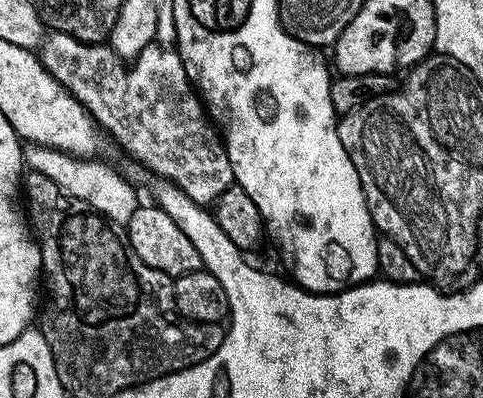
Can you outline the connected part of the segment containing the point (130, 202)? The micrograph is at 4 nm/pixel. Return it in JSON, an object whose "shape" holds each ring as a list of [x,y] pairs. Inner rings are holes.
{"shape":[[[29,145],[23,151],[25,165],[31,170],[47,174],[61,189],[72,197],[88,200],[97,212],[108,217],[115,224],[125,225],[140,207],[135,190],[110,166],[96,158],[72,157],[55,148]]]}

